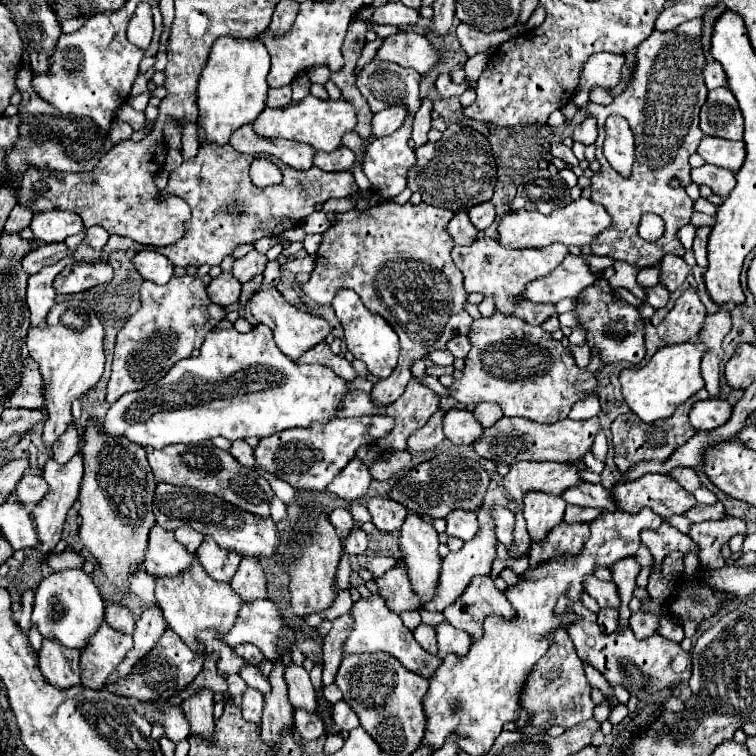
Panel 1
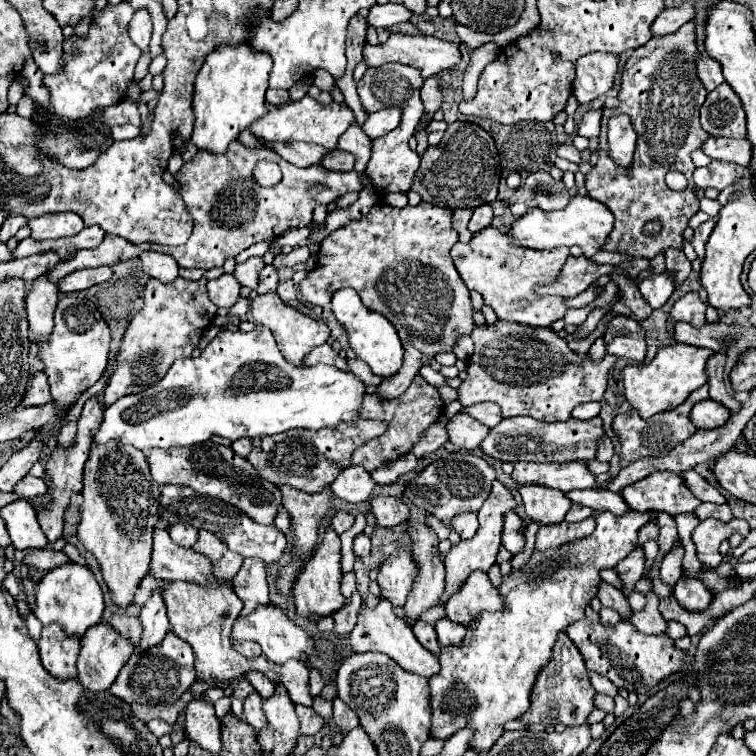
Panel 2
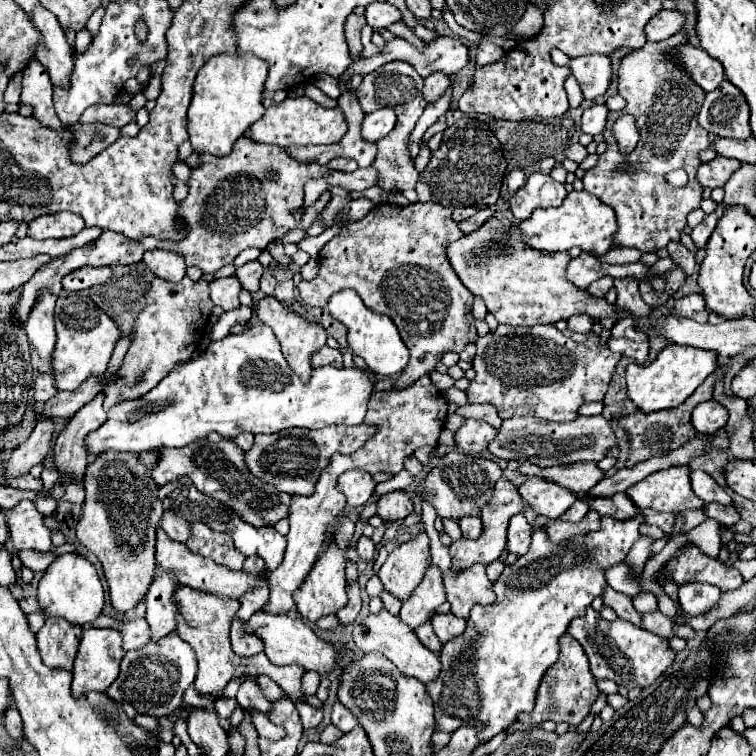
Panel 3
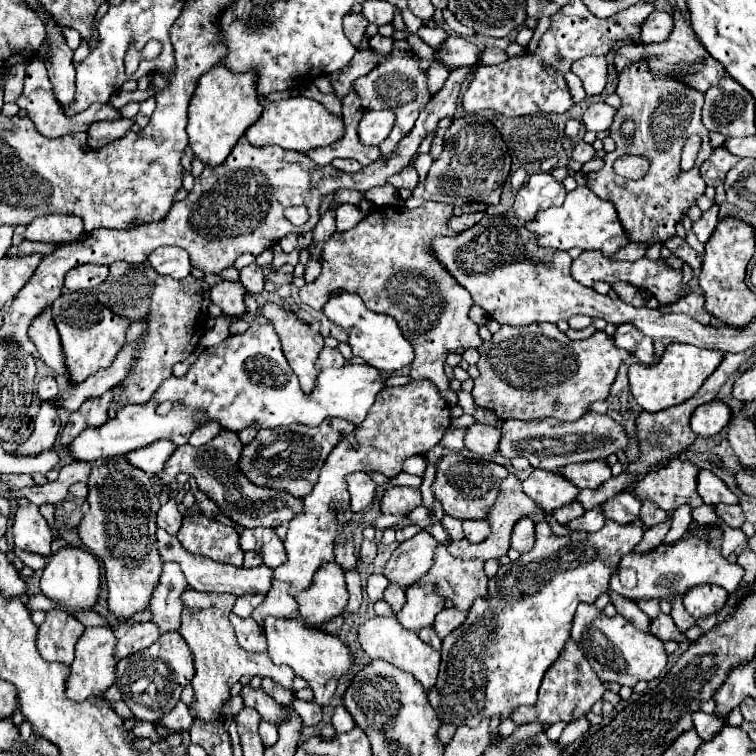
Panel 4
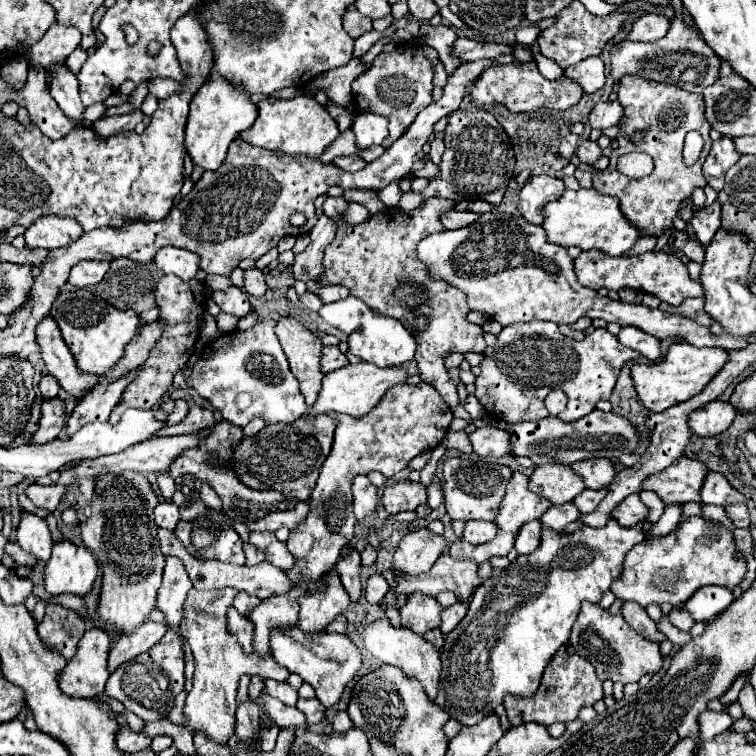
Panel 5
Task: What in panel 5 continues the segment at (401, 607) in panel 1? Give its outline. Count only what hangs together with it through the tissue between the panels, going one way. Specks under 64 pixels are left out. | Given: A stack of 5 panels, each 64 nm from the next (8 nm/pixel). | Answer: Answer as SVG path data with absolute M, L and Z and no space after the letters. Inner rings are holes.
M418 528L416 532L406 534L392 556L394 576L416 576L428 572L444 550L444 546L446 540L442 536L432 534L428 528Z

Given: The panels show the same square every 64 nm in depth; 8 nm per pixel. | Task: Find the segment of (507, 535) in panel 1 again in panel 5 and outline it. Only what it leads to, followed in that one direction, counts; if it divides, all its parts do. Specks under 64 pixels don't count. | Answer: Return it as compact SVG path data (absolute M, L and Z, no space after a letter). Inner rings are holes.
M530 520L528 524L522 524L518 536L516 536L516 542L514 542L514 548L518 554L530 554L534 548L538 548L540 544L540 520Z

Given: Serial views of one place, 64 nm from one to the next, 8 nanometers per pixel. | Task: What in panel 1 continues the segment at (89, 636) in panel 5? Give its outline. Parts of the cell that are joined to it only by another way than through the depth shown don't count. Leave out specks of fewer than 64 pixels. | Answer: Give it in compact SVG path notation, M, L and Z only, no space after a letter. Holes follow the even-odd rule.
M104 622L96 632L96 636L90 640L90 646L80 656L82 686L100 690L106 678L124 660L130 648L132 648L132 636L120 634Z

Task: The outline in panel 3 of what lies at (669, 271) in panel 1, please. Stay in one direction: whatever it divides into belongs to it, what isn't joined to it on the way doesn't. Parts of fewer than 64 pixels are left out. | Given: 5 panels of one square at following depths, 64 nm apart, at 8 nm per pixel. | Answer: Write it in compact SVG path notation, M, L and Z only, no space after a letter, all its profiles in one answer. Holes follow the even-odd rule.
M672 242L672 244L668 244L666 250L668 250L670 258L674 260L674 264L680 266L680 268L684 270L686 276L690 276L690 274L694 274L694 272L698 270L698 264L696 264L694 254L690 254L680 242Z

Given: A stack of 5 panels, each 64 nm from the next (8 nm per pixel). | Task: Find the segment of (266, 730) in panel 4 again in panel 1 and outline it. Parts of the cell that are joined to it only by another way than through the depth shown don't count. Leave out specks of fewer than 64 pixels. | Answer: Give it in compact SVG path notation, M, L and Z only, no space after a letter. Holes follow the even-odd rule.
M246 688L246 692L242 694L242 714L246 720L260 724L260 716L262 716L262 694L256 692L254 688Z

